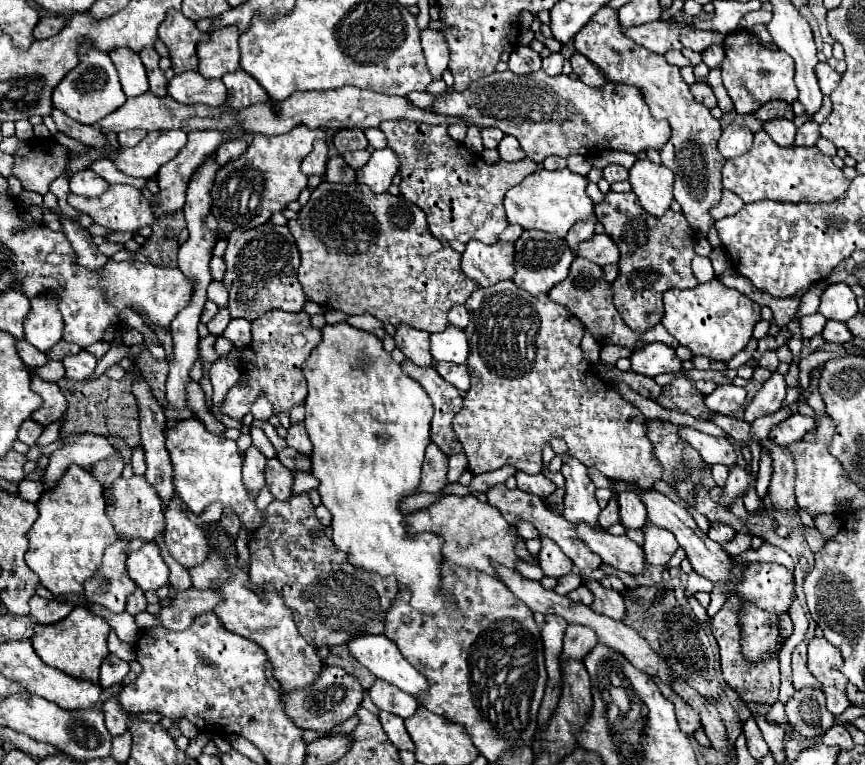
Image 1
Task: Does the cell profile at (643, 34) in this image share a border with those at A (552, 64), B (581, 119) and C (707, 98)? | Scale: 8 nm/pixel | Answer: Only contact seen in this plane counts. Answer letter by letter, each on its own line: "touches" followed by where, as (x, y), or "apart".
A: apart
B: apart
C: apart

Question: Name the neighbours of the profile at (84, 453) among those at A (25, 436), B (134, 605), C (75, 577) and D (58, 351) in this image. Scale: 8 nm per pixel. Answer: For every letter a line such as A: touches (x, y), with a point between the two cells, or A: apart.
A: apart
B: apart
C: touches (65, 471)
D: apart

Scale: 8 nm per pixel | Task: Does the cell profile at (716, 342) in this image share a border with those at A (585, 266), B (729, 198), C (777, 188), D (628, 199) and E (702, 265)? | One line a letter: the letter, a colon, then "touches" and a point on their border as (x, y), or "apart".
A: touches (670, 333)
B: apart
C: apart
D: touches (669, 289)
E: touches (706, 281)

